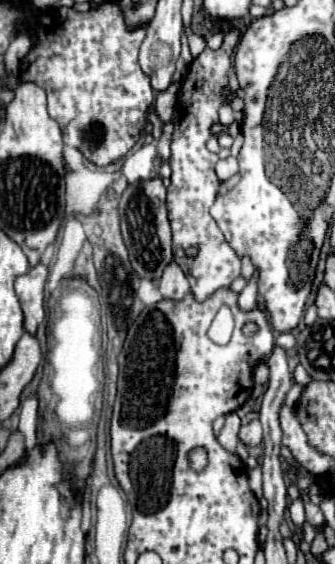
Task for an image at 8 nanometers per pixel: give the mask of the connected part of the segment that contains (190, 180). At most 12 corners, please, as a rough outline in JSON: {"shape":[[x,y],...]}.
{"shape":[[242,32],[193,59],[171,139],[173,261],[205,301],[241,261],[205,143]]}

